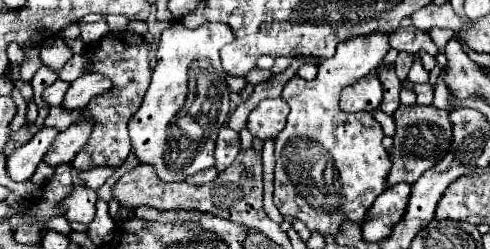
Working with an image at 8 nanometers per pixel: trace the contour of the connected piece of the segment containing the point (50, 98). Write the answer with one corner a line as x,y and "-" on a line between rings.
57,80
57,82
51,84
49,88
45,88
43,98
45,98
51,106
59,106
59,104
63,104
63,100
65,100
67,86
71,86
71,84
69,84
69,82
63,82
63,80

